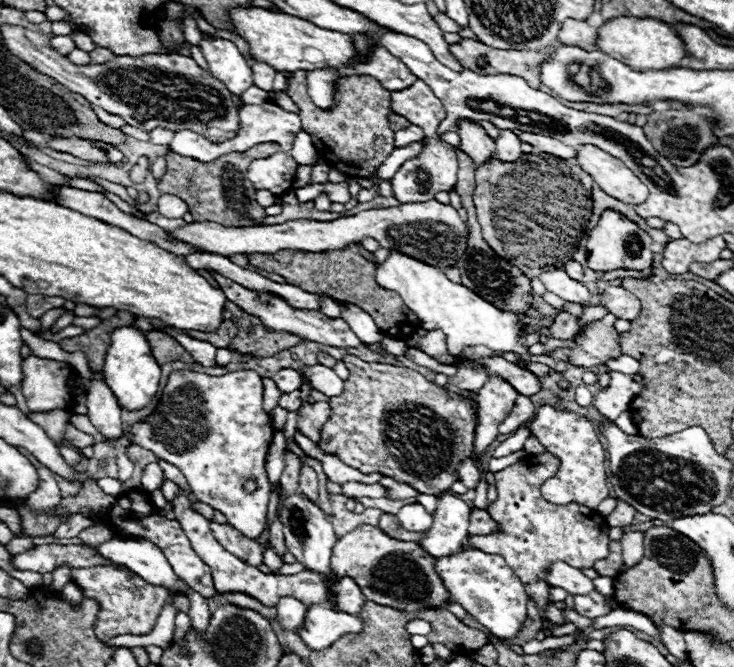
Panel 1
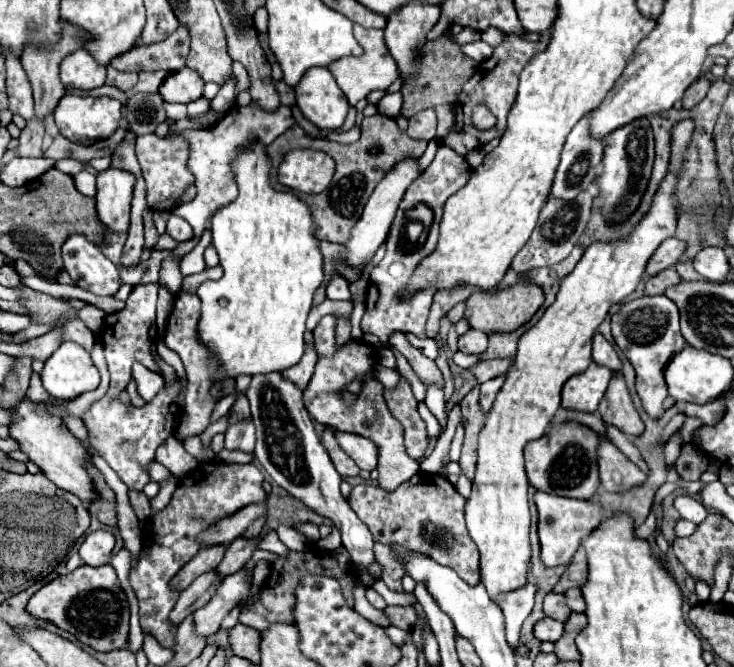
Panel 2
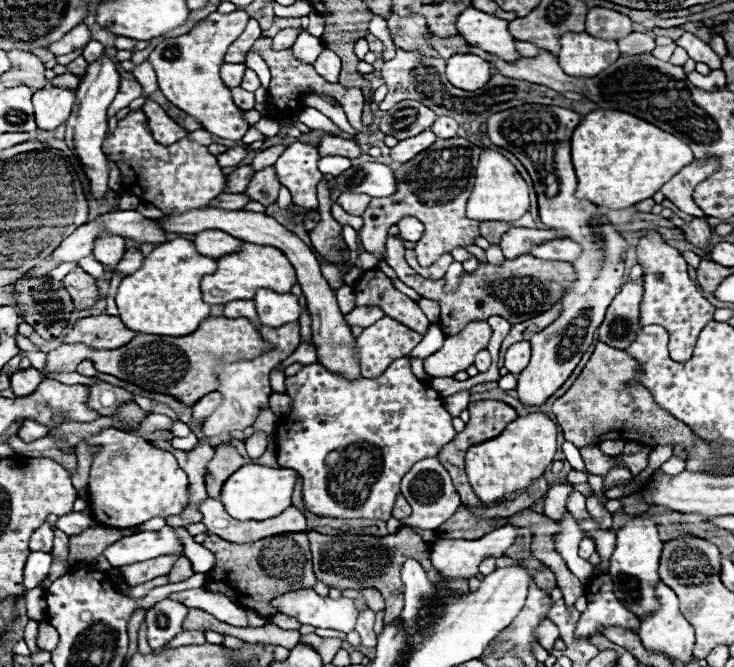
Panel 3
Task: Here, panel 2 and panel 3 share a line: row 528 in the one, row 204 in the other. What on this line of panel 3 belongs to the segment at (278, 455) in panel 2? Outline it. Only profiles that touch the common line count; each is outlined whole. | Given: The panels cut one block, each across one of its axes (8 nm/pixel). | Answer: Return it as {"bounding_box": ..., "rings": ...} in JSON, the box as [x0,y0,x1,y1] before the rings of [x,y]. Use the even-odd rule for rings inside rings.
{"bounding_box":[336,192,372,216],"rings":[[[342,192],[336,202],[338,202],[348,214],[352,214],[352,216],[362,216],[364,210],[368,208],[370,200],[372,200],[370,196],[360,196],[360,194],[352,194],[352,192]]]}

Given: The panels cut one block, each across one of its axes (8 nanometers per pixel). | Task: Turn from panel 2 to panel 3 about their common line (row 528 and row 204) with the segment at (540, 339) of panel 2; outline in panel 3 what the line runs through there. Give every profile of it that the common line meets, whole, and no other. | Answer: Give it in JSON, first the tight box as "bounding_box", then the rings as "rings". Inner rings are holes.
{"bounding_box":[468,150,530,222],"rings":[[[482,150],[478,168],[476,168],[476,184],[468,198],[468,218],[478,222],[514,222],[524,216],[530,208],[528,200],[528,184],[514,168],[514,164],[494,150]]]}

